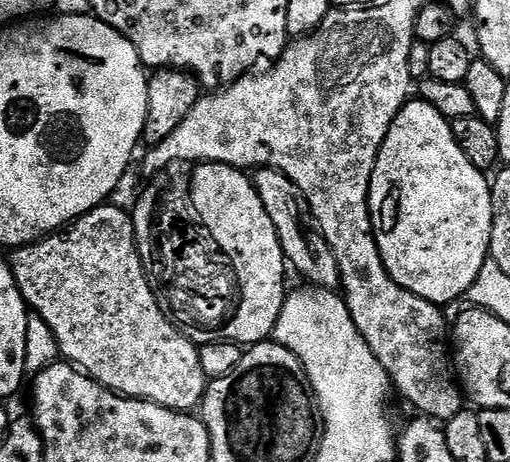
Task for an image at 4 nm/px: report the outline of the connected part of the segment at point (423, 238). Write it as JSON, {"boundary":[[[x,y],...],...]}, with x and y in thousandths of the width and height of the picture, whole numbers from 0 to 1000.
{"boundary":[[[824,214],[798,216],[776,249],[776,258],[745,318],[737,361],[729,370],[729,396],[725,398],[725,472],[733,494],[733,515],[741,528],[757,591],[769,595],[769,604],[776,613],[784,613],[784,621],[808,630],[808,639],[824,639],[824,647],[845,652],[861,665],[875,665],[880,652],[890,652],[896,643],[900,647],[912,645],[914,632],[925,621],[925,613],[933,613],[933,595],[941,595],[941,578],[949,578],[949,569],[961,554],[969,433],[961,420],[963,394],[957,383],[953,392],[953,383],[955,377],[947,368],[925,361],[925,353],[918,353],[910,327],[902,327],[902,318],[890,299],[888,268],[876,262],[871,249],[863,249],[863,240],[855,240],[855,232],[839,232],[839,223],[831,223]]]}

